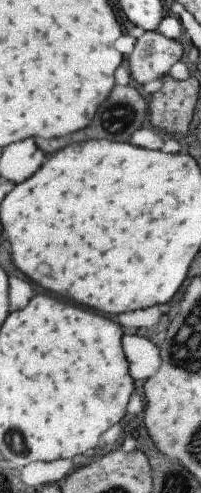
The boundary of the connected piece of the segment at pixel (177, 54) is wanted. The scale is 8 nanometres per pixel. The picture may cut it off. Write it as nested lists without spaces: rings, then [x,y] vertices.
[[[147,31],[137,39],[135,50],[129,55],[131,76],[141,84],[163,79],[184,57],[184,47],[161,33]]]

